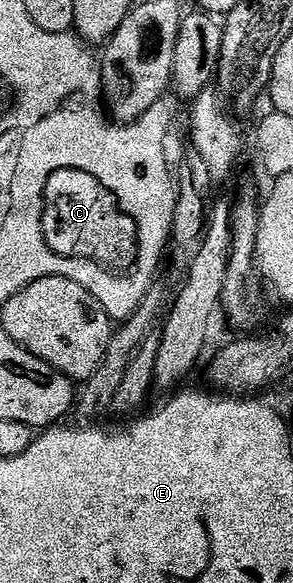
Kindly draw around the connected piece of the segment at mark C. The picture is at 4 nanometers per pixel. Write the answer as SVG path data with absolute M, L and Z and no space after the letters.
M54 170L54 174L50 174L46 178L46 190L38 193L39 199L44 205L44 214L42 223L45 233L52 234L56 232L56 252L60 256L73 256L79 258L81 254L92 254L100 260L106 260L114 266L122 266L126 261L126 252L123 247L116 245L116 240L123 241L133 229L132 220L123 220L124 216L116 212L110 192L96 180L90 178L86 174L80 172L72 172L70 170Z

